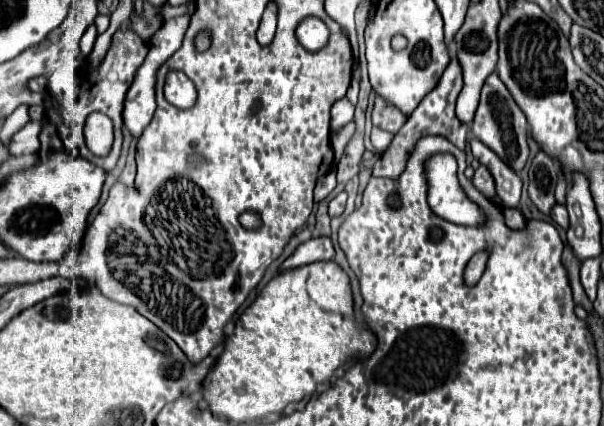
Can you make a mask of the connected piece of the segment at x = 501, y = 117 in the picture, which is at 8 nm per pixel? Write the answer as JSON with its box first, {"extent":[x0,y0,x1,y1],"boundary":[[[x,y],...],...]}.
{"extent":[471,72,529,172],"boundary":[[[497,72],[489,74],[483,90],[481,90],[481,102],[475,112],[475,120],[471,124],[471,132],[485,144],[489,146],[505,164],[509,164],[515,172],[519,172],[527,158],[529,158],[529,146],[527,146],[527,118],[513,100],[511,92],[507,86],[501,82]]]}

